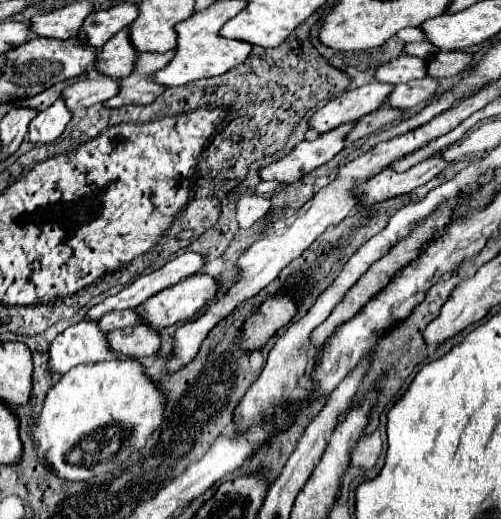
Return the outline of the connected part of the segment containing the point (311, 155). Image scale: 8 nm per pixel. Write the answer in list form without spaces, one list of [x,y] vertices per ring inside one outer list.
[[[355,123],[327,131],[315,141],[301,141],[287,157],[277,163],[271,163],[269,167],[263,167],[261,179],[275,179],[281,183],[299,181],[303,175],[331,161],[343,149],[343,139],[347,137],[347,131],[351,131],[351,127],[355,127]]]

